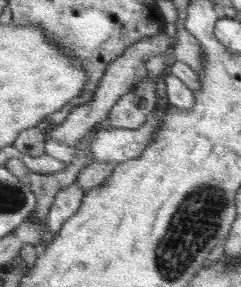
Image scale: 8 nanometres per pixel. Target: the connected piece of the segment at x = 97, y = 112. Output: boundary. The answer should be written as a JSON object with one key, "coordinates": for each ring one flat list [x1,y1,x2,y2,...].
{"coordinates":[[163,30,159,34,154,34,151,38,143,39,142,42,131,46,122,57,115,59,107,67,107,71,103,75,102,84,96,91,92,101,84,103,83,106,76,107,67,115,66,121,52,127,49,138,54,139,54,141,60,141,60,143,66,143,66,145,79,145,80,139,86,137,95,124,109,117,110,110,112,110,118,99,124,94,130,93,133,90,133,85,135,86,149,75,147,67,148,59,164,54,172,43,173,39,168,37,166,31]]}

